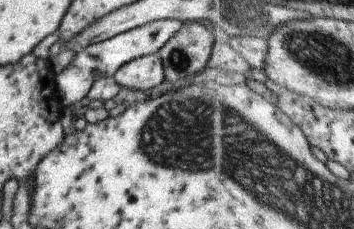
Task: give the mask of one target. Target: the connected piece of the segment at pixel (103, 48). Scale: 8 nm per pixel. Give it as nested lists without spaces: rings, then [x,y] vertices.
[[[159,19],[104,41],[93,43],[74,52],[74,56],[60,72],[54,73],[54,88],[62,107],[69,107],[86,96],[93,81],[99,77],[112,77],[115,71],[126,62],[157,53],[173,34],[180,30],[182,23],[175,19]]]

